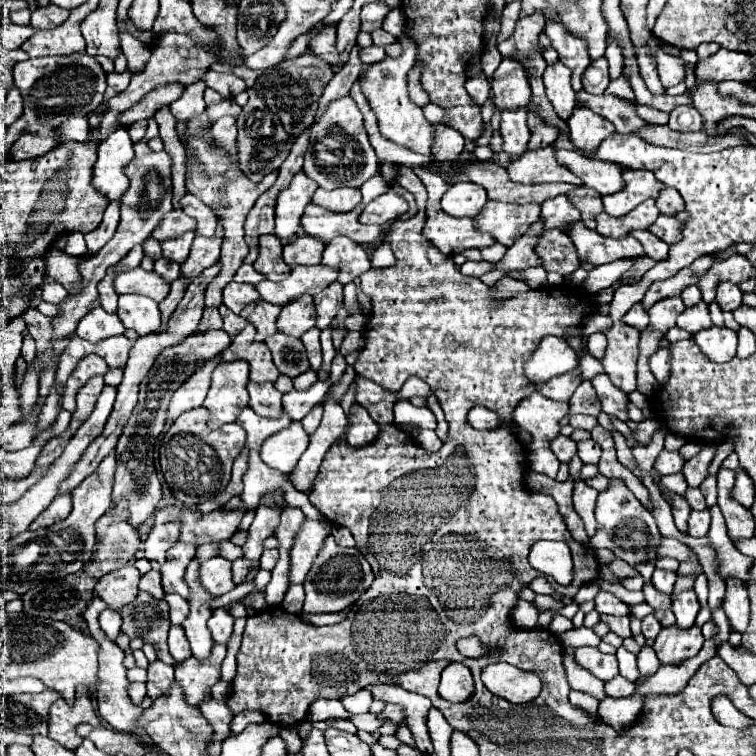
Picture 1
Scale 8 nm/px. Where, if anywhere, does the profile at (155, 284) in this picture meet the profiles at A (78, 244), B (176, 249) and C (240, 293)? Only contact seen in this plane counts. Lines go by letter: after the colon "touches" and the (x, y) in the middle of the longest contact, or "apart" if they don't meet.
A: apart
B: apart
C: apart

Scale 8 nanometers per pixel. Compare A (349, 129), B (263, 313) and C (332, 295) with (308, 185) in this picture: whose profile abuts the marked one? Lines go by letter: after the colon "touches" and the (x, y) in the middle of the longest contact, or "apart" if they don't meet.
A: touches (311, 177)
B: apart
C: apart

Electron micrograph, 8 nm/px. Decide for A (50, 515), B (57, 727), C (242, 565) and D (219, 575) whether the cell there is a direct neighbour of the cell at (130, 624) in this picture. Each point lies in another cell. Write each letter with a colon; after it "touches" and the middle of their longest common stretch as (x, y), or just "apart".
A: apart
B: apart
C: apart
D: apart

